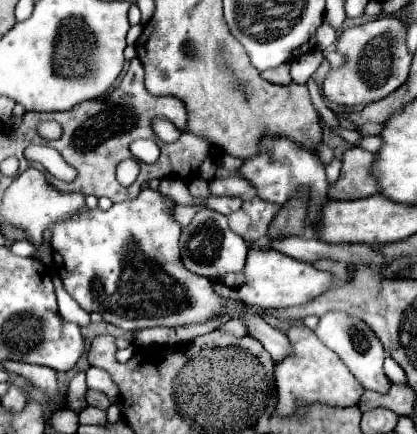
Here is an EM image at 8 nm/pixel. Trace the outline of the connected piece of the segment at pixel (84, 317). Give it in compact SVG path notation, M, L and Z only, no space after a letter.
M55 276L55 278L53 278L53 284L55 284L57 300L59 300L59 314L61 314L61 318L63 318L63 320L67 320L67 322L77 324L77 326L81 326L81 328L89 326L89 324L91 324L89 314L87 314L85 310L81 310L81 308L79 308L79 304L77 304L77 302L75 302L67 292L65 292L65 288L63 288L63 284L61 284L61 278L59 278L59 276Z

